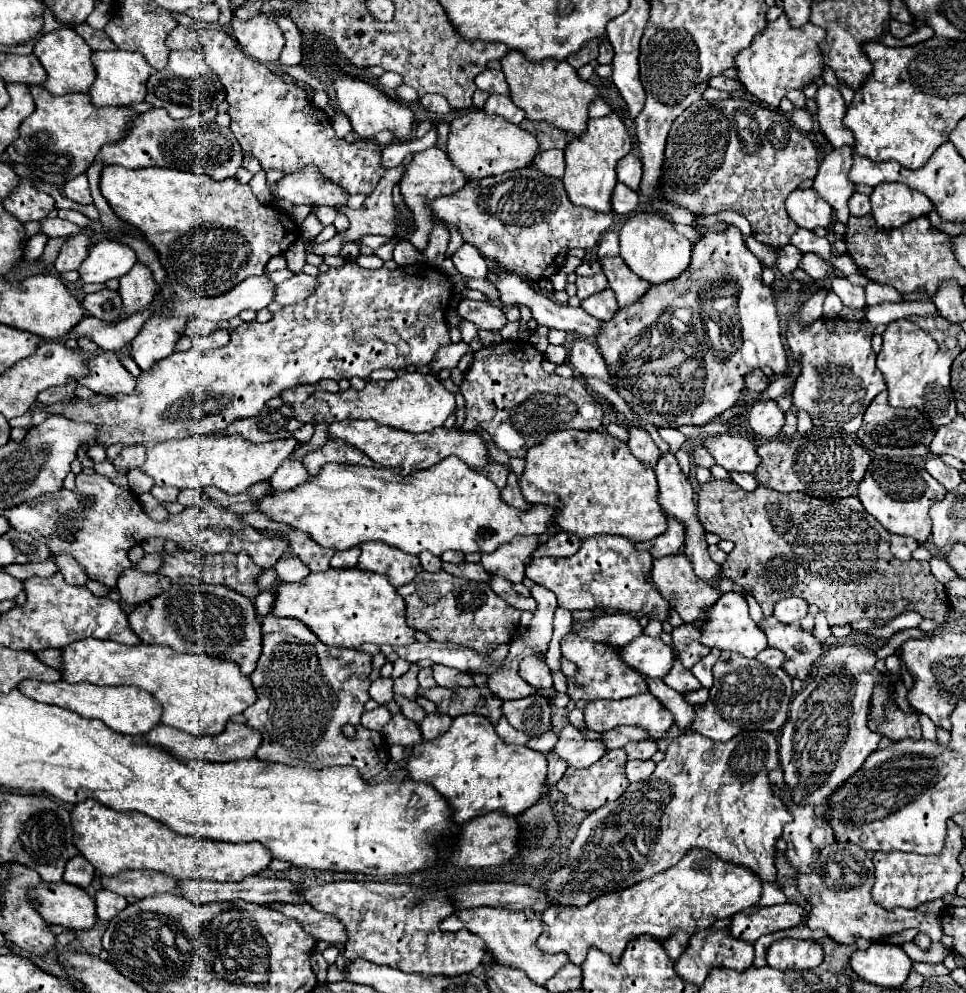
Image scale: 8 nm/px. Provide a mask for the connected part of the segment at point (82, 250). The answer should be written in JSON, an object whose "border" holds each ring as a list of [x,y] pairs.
{"border":[[[81,231],[77,235],[73,235],[63,247],[61,247],[61,253],[55,261],[55,269],[57,273],[65,273],[65,271],[73,271],[73,269],[79,269],[79,265],[83,263],[83,259],[87,257],[87,249],[91,245],[91,235],[89,231]]]}

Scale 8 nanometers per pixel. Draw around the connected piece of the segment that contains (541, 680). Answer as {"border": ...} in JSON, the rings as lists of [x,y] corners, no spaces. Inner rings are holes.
{"border":[[[525,657],[519,663],[519,675],[533,687],[537,689],[551,689],[551,671],[545,661],[535,661],[535,657]]]}

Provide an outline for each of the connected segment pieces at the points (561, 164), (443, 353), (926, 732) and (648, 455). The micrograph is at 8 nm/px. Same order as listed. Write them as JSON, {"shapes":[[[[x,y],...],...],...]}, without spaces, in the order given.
{"shapes":[[[[549,149],[549,151],[543,151],[539,153],[535,159],[533,159],[533,165],[549,175],[549,177],[563,177],[563,171],[565,171],[565,157],[563,157],[563,151],[561,149]]],[[[459,341],[459,343],[449,343],[449,345],[443,345],[443,349],[439,349],[439,353],[435,353],[433,361],[431,361],[431,371],[437,375],[441,369],[449,367],[449,369],[455,369],[459,359],[469,351],[469,345],[465,341]]],[[[912,709],[913,712],[919,714],[918,719],[919,723],[922,728],[922,736],[930,741],[937,742],[937,736],[936,736],[936,726],[934,723],[927,717],[927,715],[919,713]]],[[[631,427],[629,429],[629,449],[631,449],[631,453],[641,461],[641,463],[645,463],[645,465],[649,465],[649,467],[655,467],[655,461],[659,461],[659,457],[661,457],[661,451],[659,451],[659,447],[655,445],[655,441],[651,439],[651,435],[647,433],[647,431],[643,431],[643,429],[635,429],[635,427]]]]}

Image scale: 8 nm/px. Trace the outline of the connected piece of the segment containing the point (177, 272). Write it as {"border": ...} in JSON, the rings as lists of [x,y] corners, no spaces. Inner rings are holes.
{"border":[[[105,167],[101,173],[101,193],[111,205],[113,213],[137,227],[147,243],[151,243],[159,255],[159,261],[167,273],[165,299],[187,301],[191,297],[217,297],[227,293],[239,281],[251,275],[263,275],[265,265],[271,257],[287,251],[291,243],[299,239],[299,227],[289,219],[285,211],[277,211],[271,205],[261,205],[253,195],[249,185],[241,185],[235,177],[225,181],[213,181],[207,175],[197,175],[191,171],[175,171],[161,167],[147,169],[125,169],[125,167]]]}

